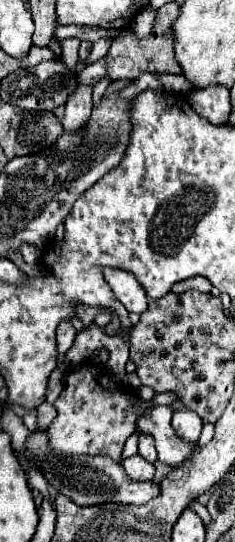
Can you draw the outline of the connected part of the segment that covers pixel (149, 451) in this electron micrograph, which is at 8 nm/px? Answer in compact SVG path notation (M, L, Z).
M140 433L140 441L138 441L138 453L146 459L146 461L150 461L150 463L154 463L156 461L156 447L154 447L154 439L150 437L150 435L146 435L146 433Z

